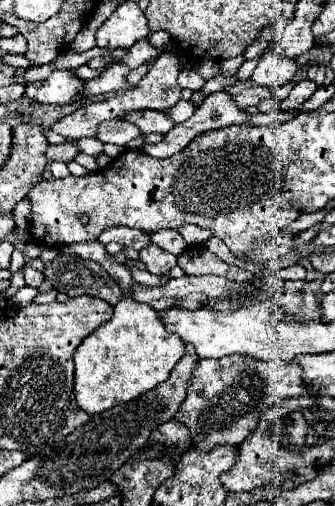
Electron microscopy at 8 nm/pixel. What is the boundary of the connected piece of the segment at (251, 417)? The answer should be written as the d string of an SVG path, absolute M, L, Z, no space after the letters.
M228 355L224 359L200 361L192 371L186 387L186 399L180 405L176 419L188 425L192 433L192 447L208 451L216 445L240 445L258 425L264 409L288 397L314 395L312 387L304 383L298 363L260 361L248 355Z

